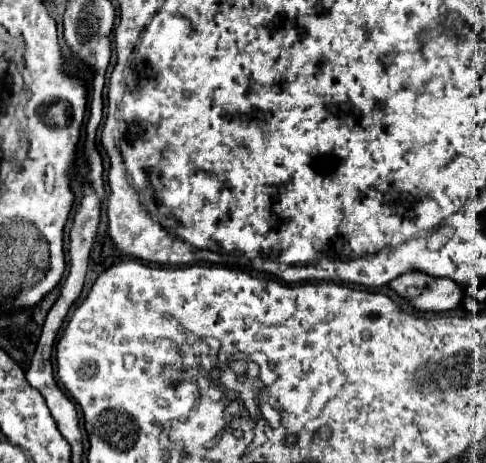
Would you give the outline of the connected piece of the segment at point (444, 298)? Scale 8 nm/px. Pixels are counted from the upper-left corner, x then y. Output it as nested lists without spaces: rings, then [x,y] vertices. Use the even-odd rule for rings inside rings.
[[[411,271],[405,275],[399,275],[389,283],[389,287],[409,301],[409,305],[415,311],[423,313],[441,313],[441,311],[451,311],[461,303],[463,289],[443,277],[429,277],[421,271]]]

